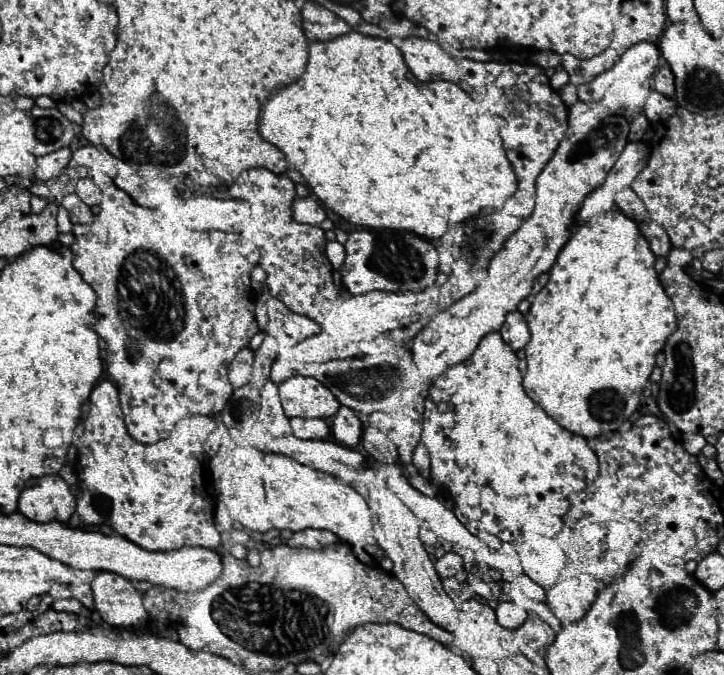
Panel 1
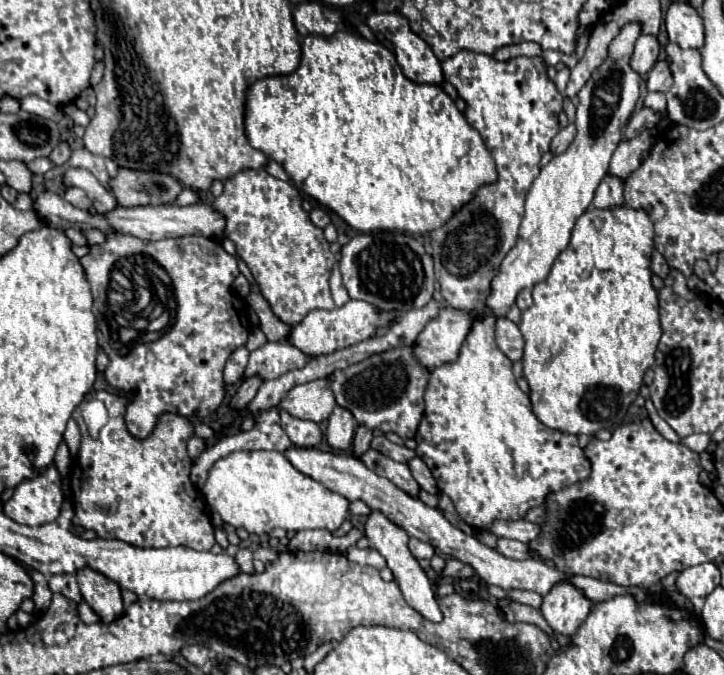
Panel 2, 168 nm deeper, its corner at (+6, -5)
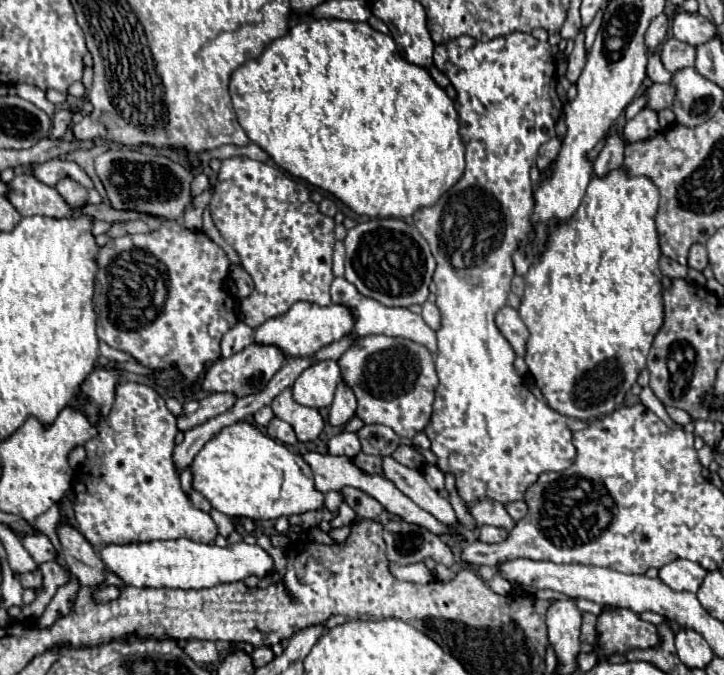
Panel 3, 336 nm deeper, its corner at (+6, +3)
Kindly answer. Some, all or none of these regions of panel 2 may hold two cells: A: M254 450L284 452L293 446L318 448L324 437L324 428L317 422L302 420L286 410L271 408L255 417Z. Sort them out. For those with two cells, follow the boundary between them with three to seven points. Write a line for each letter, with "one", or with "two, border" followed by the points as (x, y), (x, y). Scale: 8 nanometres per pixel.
A: two, border (279, 409), (279, 424), (292, 444)

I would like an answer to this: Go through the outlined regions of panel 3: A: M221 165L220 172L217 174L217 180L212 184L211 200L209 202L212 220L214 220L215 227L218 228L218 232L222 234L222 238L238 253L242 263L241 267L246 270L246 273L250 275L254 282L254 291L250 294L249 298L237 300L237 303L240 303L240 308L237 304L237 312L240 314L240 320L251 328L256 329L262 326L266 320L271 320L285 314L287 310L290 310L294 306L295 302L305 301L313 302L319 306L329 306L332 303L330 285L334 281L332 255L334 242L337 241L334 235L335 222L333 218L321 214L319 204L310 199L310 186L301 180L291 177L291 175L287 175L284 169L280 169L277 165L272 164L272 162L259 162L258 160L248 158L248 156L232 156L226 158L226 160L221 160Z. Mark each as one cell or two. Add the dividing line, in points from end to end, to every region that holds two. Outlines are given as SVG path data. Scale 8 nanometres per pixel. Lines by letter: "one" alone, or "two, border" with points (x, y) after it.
A: one

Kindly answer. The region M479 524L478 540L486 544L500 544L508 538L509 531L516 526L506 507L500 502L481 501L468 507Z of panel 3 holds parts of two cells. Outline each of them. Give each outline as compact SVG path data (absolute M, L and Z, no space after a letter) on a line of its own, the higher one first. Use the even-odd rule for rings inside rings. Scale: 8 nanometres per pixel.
M481 501L468 507L476 523L479 526L490 525L512 531L516 526L516 521L510 517L506 507L500 502Z
M479 526L478 540L486 544L500 544L508 538L509 531L496 526Z

